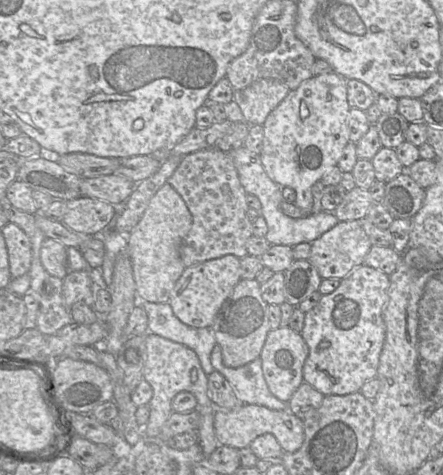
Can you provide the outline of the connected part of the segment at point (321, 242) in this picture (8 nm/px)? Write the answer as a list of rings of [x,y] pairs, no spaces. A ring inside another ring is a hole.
[[[340,221],[311,243],[308,261],[316,268],[322,279],[342,280],[355,268],[364,265],[364,259],[371,247],[372,244],[359,221]]]

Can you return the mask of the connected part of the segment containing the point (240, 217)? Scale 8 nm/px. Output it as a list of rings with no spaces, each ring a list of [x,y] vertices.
[[[213,146],[184,156],[168,183],[181,195],[192,215],[192,226],[180,246],[185,267],[228,254],[239,259],[248,255],[246,242],[253,233],[246,216],[247,193],[228,152]]]

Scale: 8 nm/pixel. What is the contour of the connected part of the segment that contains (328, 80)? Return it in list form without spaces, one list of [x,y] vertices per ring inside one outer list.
[[[335,72],[320,74],[313,76],[303,81],[297,88],[290,90],[287,96],[281,101],[281,103],[270,112],[265,122],[263,123],[264,137],[263,147],[260,153],[262,165],[272,181],[278,184],[280,187],[290,187],[296,192],[296,200],[294,204],[302,209],[304,212],[314,211],[314,199],[312,195],[312,186],[320,181],[321,178],[334,166],[338,164],[345,146],[350,142],[348,136],[348,114],[350,106],[347,100],[347,80]]]

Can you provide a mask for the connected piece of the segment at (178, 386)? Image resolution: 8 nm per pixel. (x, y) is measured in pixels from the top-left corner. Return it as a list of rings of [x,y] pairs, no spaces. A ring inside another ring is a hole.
[[[146,334],[146,361],[143,368],[143,379],[153,389],[153,396],[148,403],[150,415],[148,423],[143,427],[147,438],[157,438],[162,426],[170,417],[172,401],[180,392],[190,392],[197,400],[196,410],[200,413],[200,425],[198,428],[199,445],[205,455],[210,456],[218,447],[214,429],[214,414],[216,408],[209,397],[208,375],[202,369],[196,353],[183,344],[163,338],[159,335]]]

